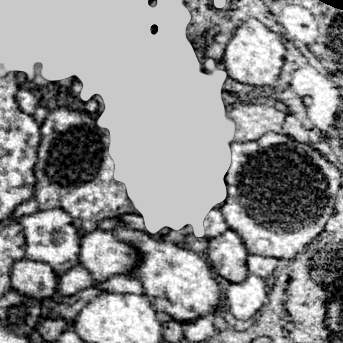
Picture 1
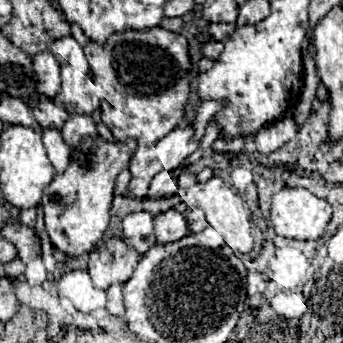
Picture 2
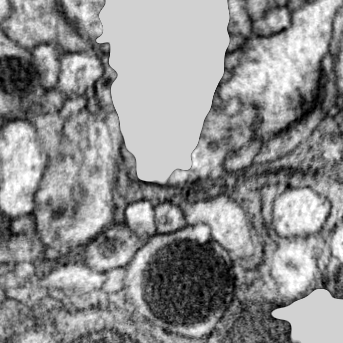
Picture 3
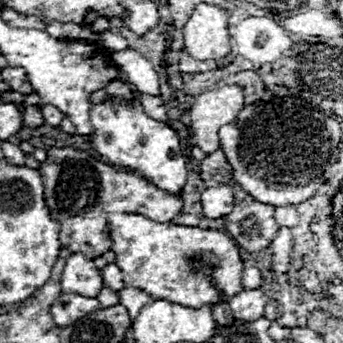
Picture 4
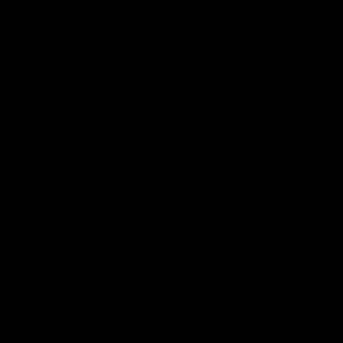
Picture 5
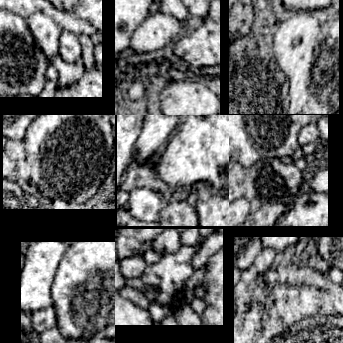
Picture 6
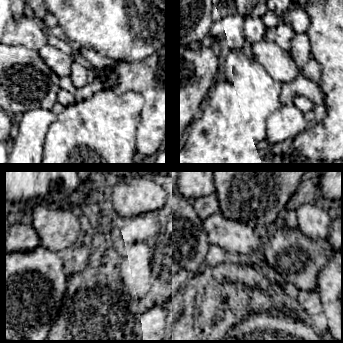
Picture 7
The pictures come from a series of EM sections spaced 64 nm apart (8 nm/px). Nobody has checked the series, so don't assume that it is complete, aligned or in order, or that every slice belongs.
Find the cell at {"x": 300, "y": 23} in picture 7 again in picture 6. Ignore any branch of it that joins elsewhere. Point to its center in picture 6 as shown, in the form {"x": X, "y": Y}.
{"x": 215, "y": 243}

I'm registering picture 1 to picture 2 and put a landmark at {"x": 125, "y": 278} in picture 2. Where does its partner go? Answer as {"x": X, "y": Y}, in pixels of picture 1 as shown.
{"x": 244, "y": 244}

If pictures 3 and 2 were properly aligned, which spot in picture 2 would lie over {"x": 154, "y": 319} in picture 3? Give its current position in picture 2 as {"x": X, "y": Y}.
{"x": 160, "y": 340}

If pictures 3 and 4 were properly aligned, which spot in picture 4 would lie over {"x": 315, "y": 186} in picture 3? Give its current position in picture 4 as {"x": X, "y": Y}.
{"x": 179, "y": 21}

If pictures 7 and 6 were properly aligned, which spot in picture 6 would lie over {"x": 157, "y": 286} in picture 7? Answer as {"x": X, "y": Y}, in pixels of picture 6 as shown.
{"x": 313, "y": 97}

